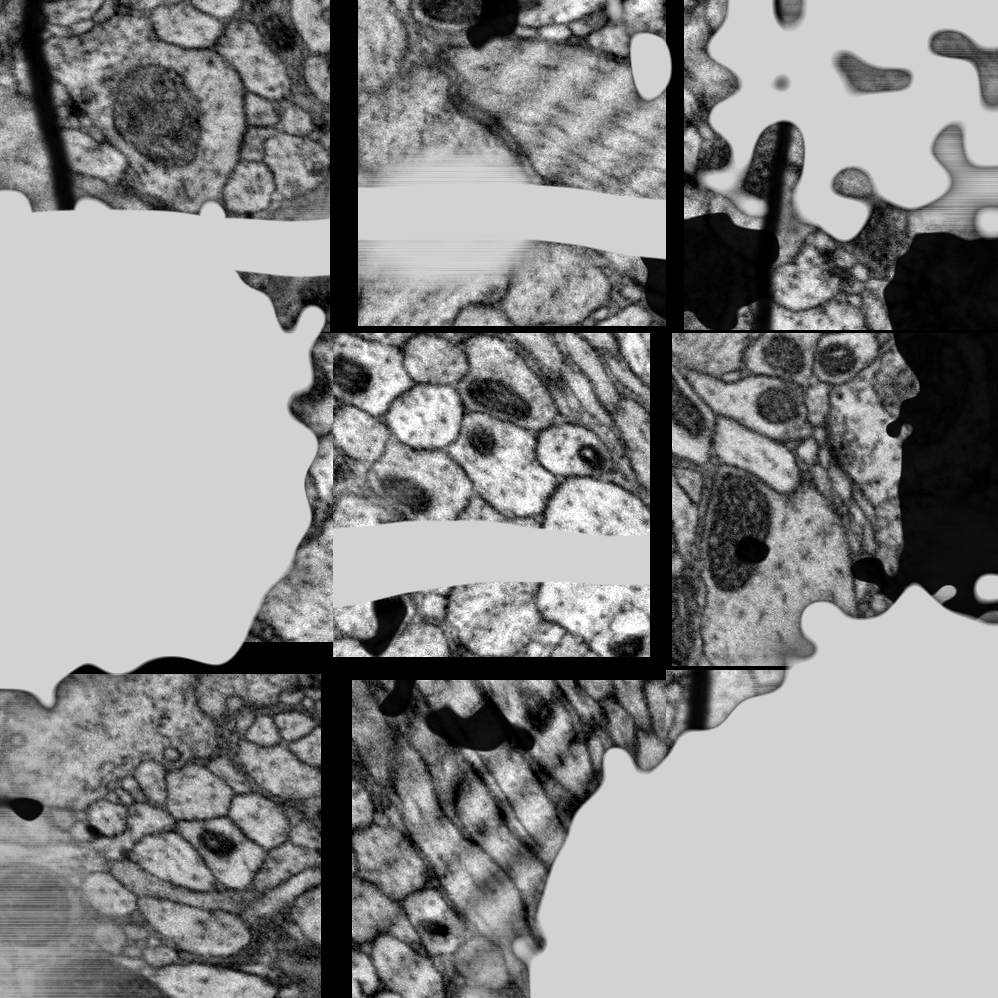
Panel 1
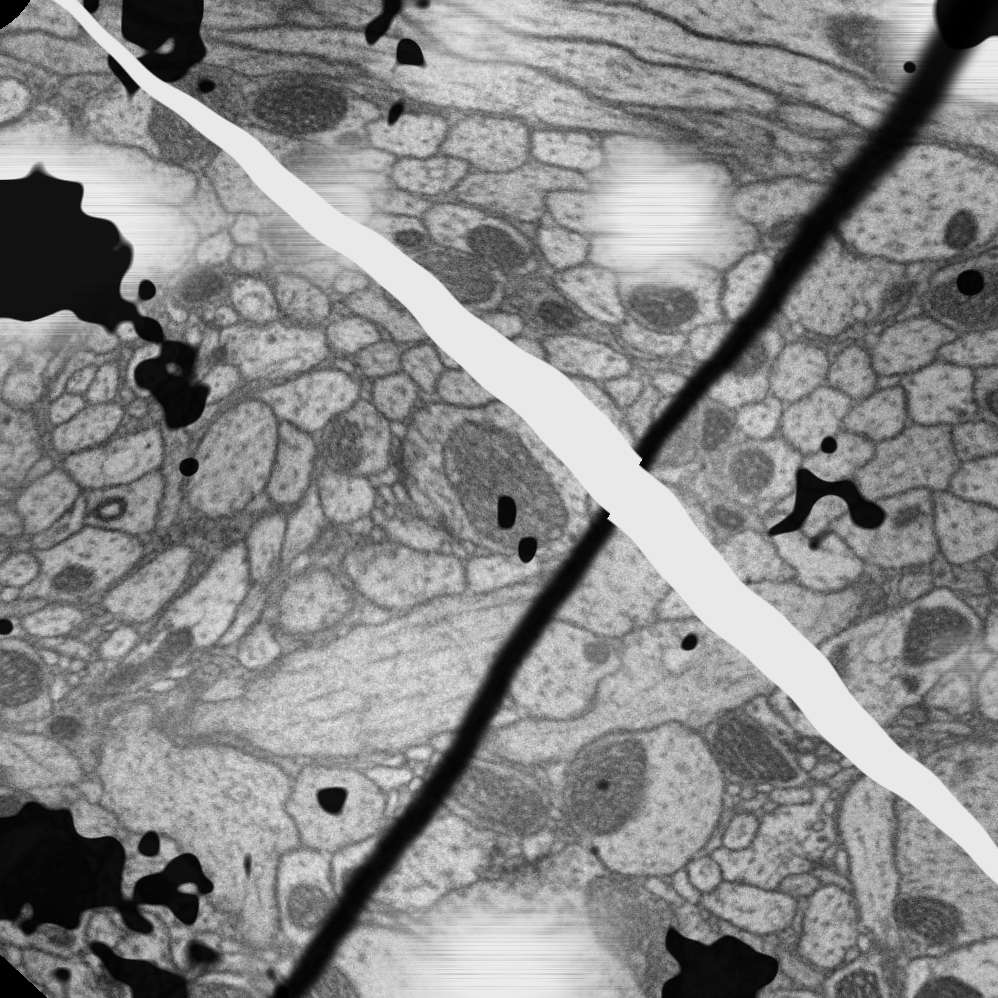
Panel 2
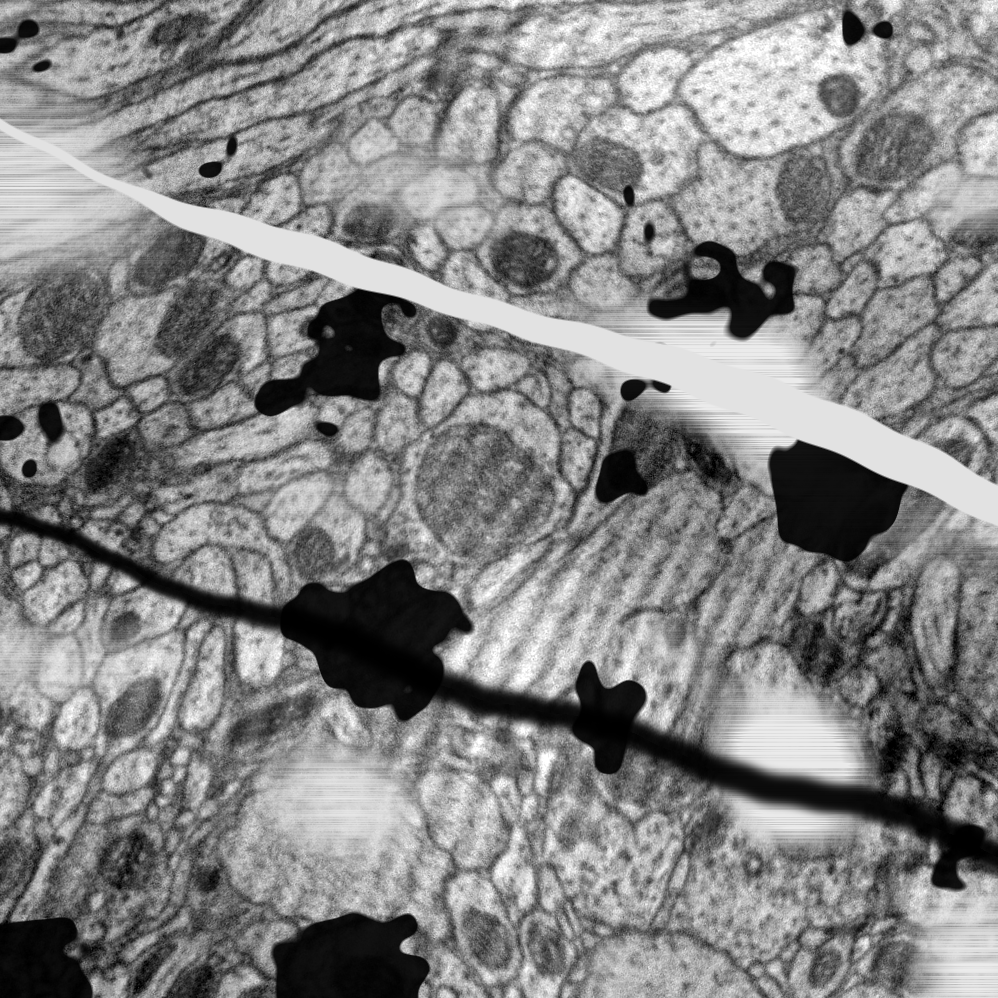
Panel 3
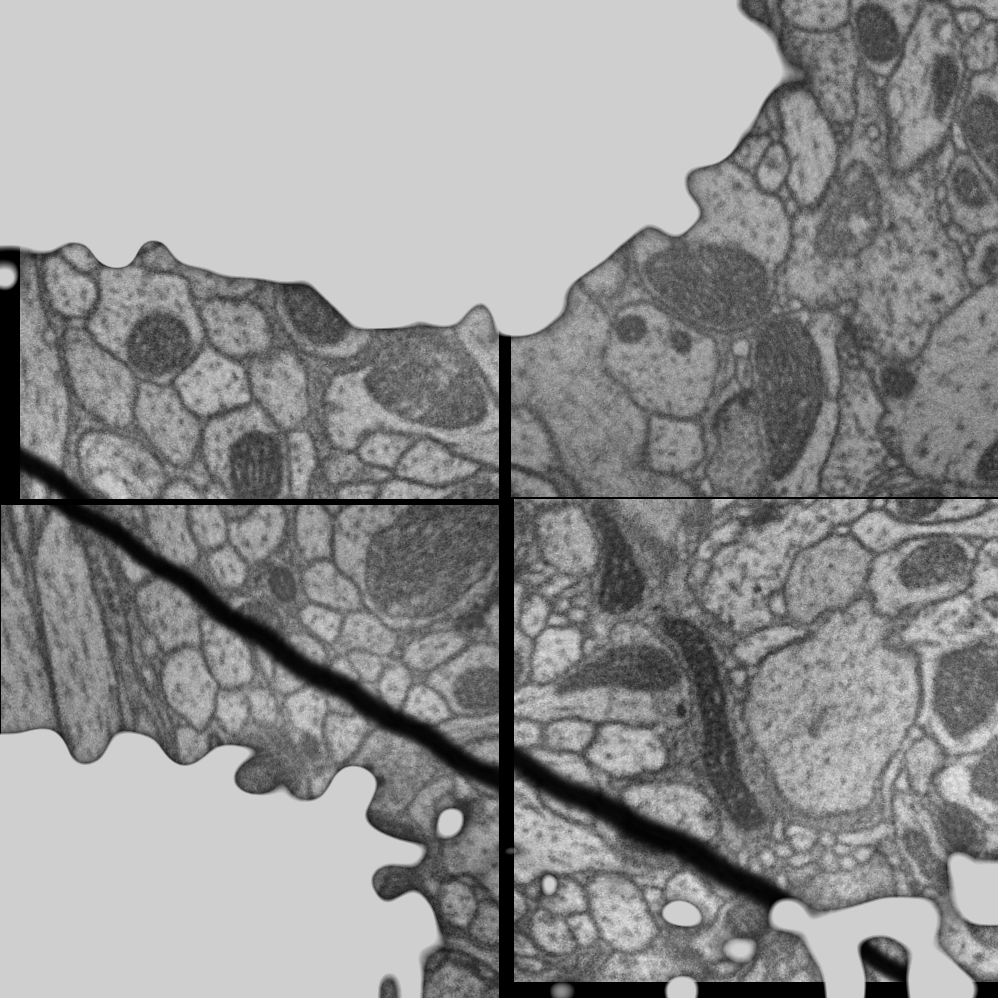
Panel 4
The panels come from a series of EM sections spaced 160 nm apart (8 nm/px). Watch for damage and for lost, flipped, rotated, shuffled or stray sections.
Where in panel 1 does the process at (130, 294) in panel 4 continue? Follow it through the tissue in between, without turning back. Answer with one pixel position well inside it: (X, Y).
(501, 461)

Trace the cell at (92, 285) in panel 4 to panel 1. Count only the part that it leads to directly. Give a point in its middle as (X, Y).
(570, 450)

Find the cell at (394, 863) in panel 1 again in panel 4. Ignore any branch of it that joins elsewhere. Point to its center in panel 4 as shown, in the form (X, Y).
(166, 606)

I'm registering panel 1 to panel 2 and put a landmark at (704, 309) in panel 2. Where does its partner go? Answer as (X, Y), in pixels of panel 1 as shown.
(386, 408)

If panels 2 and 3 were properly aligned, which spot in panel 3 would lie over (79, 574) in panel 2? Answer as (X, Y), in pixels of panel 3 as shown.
(129, 706)

